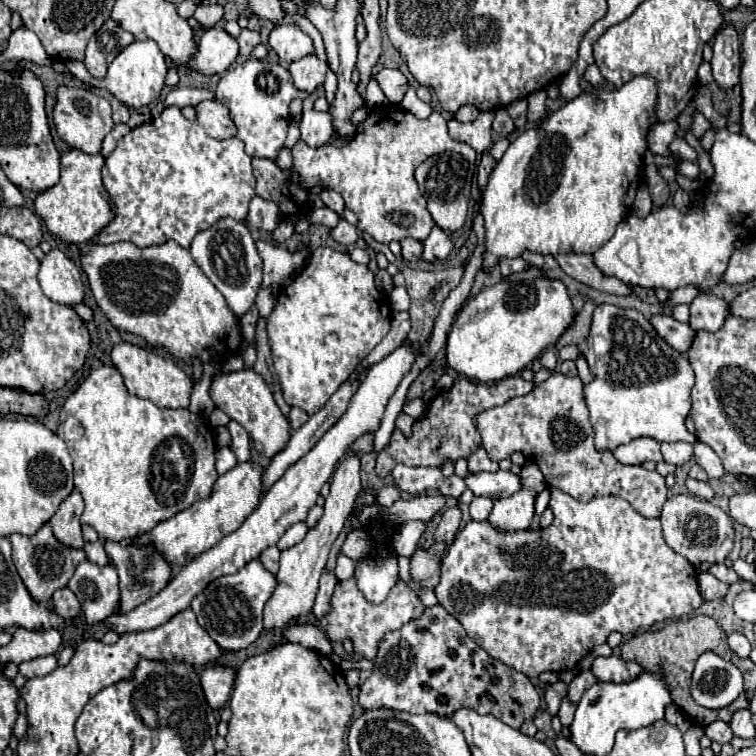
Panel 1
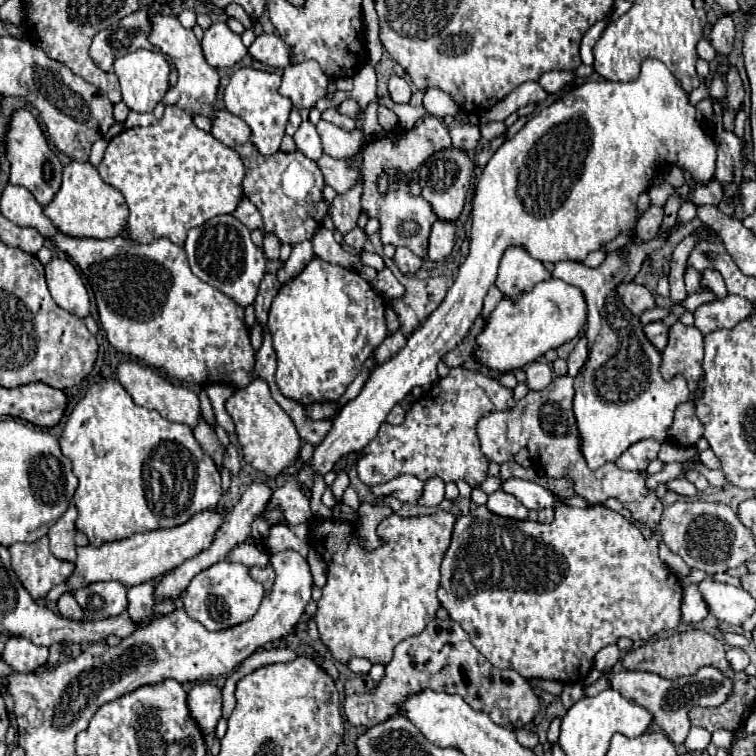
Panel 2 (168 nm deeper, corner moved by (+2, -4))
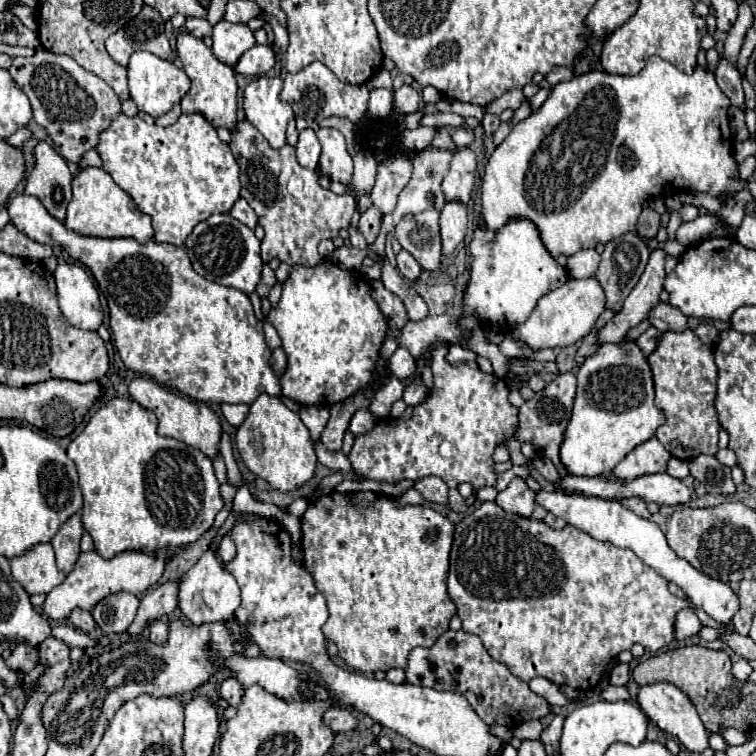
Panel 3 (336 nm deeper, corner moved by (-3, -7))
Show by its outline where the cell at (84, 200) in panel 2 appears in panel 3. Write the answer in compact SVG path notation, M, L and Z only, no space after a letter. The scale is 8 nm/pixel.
M86 168L72 180L72 202L68 204L68 216L64 226L82 236L98 236L98 238L134 238L144 244L152 240L154 228L148 214L140 212L134 200L108 176L102 168Z

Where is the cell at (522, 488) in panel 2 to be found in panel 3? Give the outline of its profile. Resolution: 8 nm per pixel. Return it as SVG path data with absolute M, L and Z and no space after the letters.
M540 490L536 494L536 504L544 506L554 516L564 518L566 524L578 528L580 532L590 534L594 540L604 540L604 542L612 542L614 546L620 546L620 548L630 548L638 558L644 560L644 564L648 564L652 570L656 570L668 582L674 582L676 586L680 586L686 592L686 596L696 606L704 608L706 614L712 616L714 620L730 622L732 616L736 614L736 610L738 610L738 596L728 584L698 572L684 558L678 558L676 552L668 546L666 536L660 530L660 526L656 522L652 522L652 520L636 516L622 502L602 500L602 498L594 498L594 496L568 496L568 494L562 494L558 490L556 492Z

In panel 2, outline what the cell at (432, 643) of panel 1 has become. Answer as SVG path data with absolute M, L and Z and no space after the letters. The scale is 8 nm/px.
M431 619L421 635L403 639L393 653L393 659L385 665L385 677L373 691L363 695L351 695L343 703L343 715L351 725L373 727L387 717L403 713L403 701L423 689L435 689L437 693L461 695L475 711L491 715L497 725L519 731L533 721L539 711L539 699L533 693L527 679L519 677L513 669L493 667L469 641L469 635L459 623L451 619Z

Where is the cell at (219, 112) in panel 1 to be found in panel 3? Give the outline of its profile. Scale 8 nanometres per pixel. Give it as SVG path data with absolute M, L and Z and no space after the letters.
M248 120L238 122L238 128L232 132L230 150L234 152L234 156L238 160L238 166L240 166L240 184L242 184L240 196L252 206L252 210L258 216L258 224L266 232L266 236L262 240L262 260L264 262L270 262L272 258L278 258L280 262L286 262L290 266L296 266L296 264L316 266L322 260L320 254L318 254L318 242L322 238L332 238L334 240L342 228L350 226L350 218L352 218L354 208L356 208L356 198L360 198L364 194L370 194L370 190L374 186L374 180L376 180L378 162L376 162L372 152L362 150L362 152L356 154L356 158L360 158L360 162L356 162L356 176L350 180L346 192L342 196L338 196L338 194L320 186L314 170L303 167L296 162L296 154L294 154L292 146L284 144L280 150L270 148L270 144L264 140L264 136Z

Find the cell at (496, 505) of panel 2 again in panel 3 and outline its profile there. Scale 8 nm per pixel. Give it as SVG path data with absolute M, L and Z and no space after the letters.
M514 478L506 490L498 492L498 498L496 498L496 504L500 508L504 508L506 512L512 512L512 514L520 514L520 516L530 516L536 502L536 492L532 488L528 488L528 484L522 480L522 478Z

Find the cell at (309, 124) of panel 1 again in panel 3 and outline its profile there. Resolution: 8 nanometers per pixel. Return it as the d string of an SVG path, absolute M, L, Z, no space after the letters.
M306 128L300 132L298 144L296 144L296 158L302 166L314 170L318 166L318 156L320 156L320 142L314 134L312 128Z

